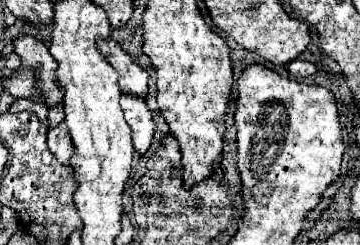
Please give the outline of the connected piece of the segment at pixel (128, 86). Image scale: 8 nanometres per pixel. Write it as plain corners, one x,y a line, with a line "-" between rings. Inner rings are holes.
97,40
97,50
117,70
123,94
143,96
143,98
147,96
149,74
141,66
137,66
133,58
121,50
121,46
113,44
113,40

